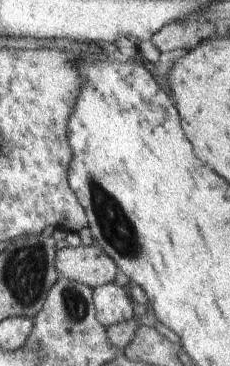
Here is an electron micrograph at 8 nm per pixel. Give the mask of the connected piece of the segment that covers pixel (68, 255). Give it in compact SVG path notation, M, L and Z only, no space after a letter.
M98 245L64 247L56 252L55 267L59 277L77 281L92 289L114 283L118 266L104 255Z

